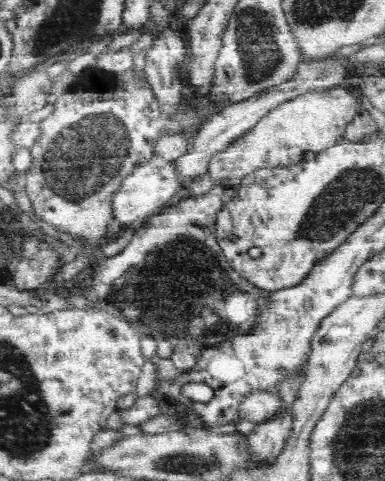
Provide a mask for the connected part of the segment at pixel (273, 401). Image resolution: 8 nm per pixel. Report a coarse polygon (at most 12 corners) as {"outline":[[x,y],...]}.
{"outline":[[254,390],[242,397],[239,418],[257,424],[278,407],[274,391]]}

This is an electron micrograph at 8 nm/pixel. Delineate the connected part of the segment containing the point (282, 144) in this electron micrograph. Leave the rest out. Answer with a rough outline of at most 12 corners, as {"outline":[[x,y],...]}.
{"outline":[[349,82],[269,112],[212,153],[216,181],[289,167],[344,138],[362,110]]}

